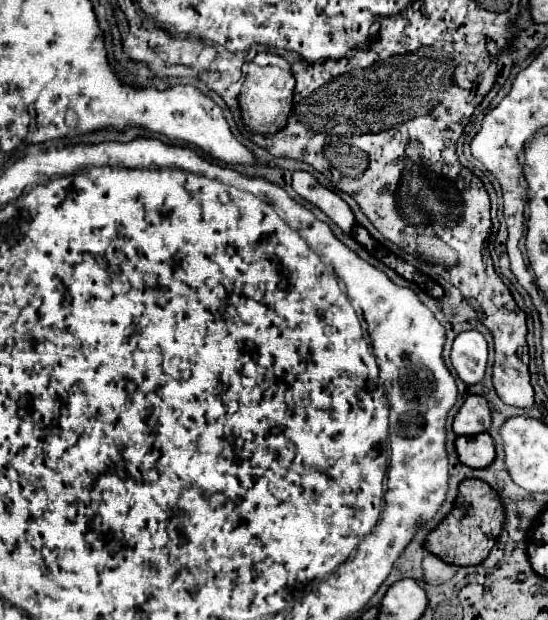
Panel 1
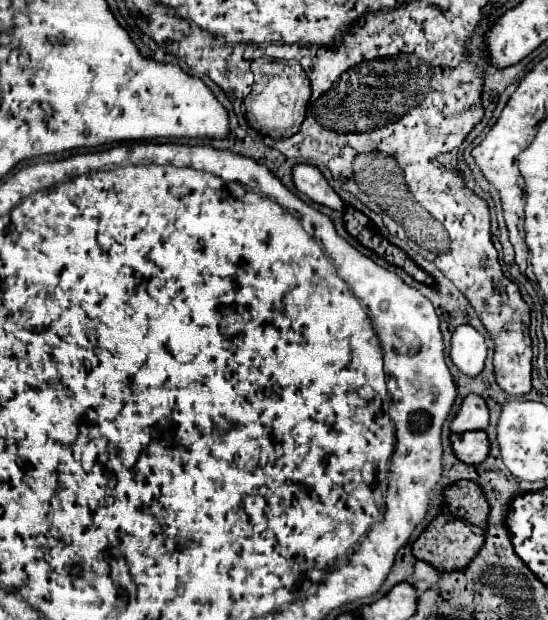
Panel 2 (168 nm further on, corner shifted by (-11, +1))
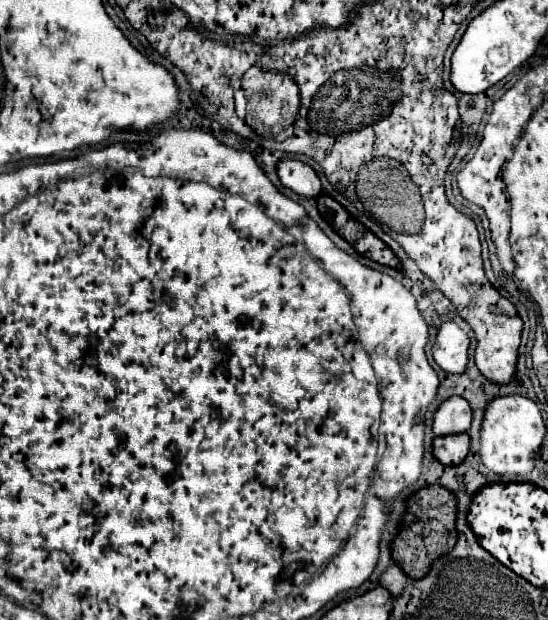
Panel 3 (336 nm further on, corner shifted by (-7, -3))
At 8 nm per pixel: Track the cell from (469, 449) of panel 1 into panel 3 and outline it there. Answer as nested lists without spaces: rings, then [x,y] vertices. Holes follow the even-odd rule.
[[[451,434],[451,436],[439,436],[433,440],[433,454],[439,458],[439,462],[447,466],[457,466],[467,458],[469,454],[469,434]]]

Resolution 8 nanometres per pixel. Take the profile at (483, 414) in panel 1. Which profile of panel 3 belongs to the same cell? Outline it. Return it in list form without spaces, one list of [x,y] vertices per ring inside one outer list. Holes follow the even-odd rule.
[[[453,396],[445,400],[433,418],[433,432],[435,436],[447,436],[447,434],[461,434],[471,428],[473,410],[469,402],[461,396]]]

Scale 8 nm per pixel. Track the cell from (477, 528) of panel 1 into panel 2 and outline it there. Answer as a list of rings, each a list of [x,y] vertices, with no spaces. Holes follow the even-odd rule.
[[[459,480],[443,490],[441,512],[429,522],[421,536],[413,542],[413,556],[431,564],[439,572],[451,572],[467,566],[471,558],[479,552],[485,540],[489,504],[481,488],[471,480]]]

